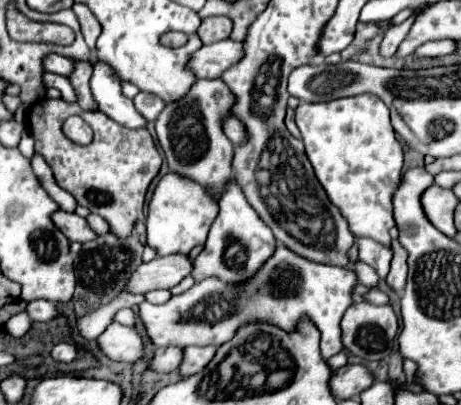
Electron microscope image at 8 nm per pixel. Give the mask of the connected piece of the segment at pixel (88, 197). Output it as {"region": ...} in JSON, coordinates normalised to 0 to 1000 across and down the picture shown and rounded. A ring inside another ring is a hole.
{"region":[[[132,242],[76,257],[67,267],[63,316],[76,341],[76,370],[111,410],[124,454],[145,469],[171,509],[184,509],[197,523],[223,533],[241,553],[241,573],[249,583],[280,583],[293,558],[293,543],[310,528],[319,464],[341,435],[354,400],[319,316],[271,316],[215,272],[180,277],[171,257],[145,257]],[[158,281],[176,286],[197,311],[197,356],[158,356],[132,326],[132,306]]]}

